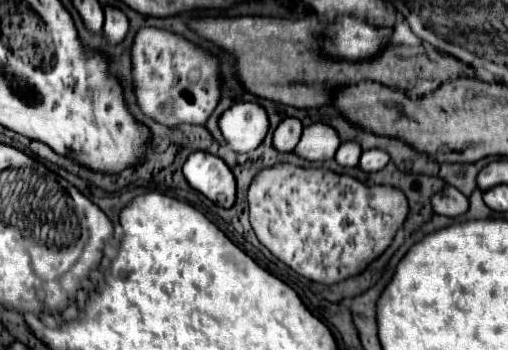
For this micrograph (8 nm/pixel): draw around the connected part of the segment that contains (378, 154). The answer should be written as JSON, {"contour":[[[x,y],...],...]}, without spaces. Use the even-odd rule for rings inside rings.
{"contour":[[[372,148],[372,150],[362,152],[360,168],[366,170],[366,172],[376,172],[376,170],[382,170],[382,168],[388,164],[388,160],[390,160],[388,152],[378,150],[378,148]]]}

